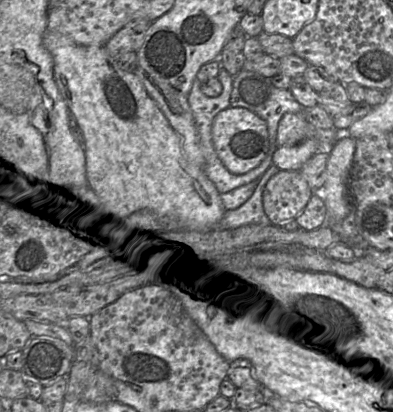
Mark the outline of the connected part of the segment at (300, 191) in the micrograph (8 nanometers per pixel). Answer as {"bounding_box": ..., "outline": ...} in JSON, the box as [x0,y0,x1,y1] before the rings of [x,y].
{"bounding_box":[262,171,315,225],"outline":[[[278,171],[265,184],[262,206],[273,225],[295,219],[315,194],[299,171]]]}

